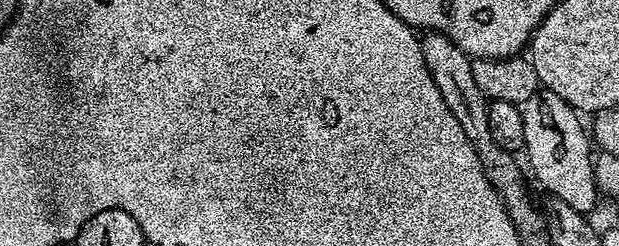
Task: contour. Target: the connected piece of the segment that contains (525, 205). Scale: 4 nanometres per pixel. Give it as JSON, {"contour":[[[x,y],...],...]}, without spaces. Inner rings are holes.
{"contour":[[[427,32],[422,35],[421,41],[425,64],[433,76],[433,84],[437,84],[437,92],[441,92],[441,98],[445,100],[445,104],[449,104],[449,112],[457,116],[457,124],[465,128],[465,136],[469,136],[469,144],[473,144],[483,165],[483,171],[487,173],[487,179],[495,185],[495,191],[507,207],[512,222],[522,223],[522,218],[527,218],[531,214],[527,186],[523,183],[524,167],[521,162],[519,167],[519,162],[515,159],[518,157],[512,151],[501,148],[497,140],[493,140],[493,132],[489,132],[489,100],[481,92],[481,88],[477,88],[477,80],[473,80],[471,55],[457,44],[453,44],[453,40],[449,40],[449,36],[444,34]]]}

